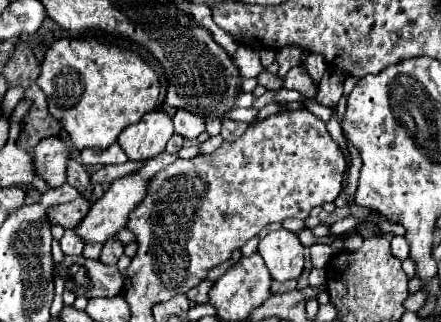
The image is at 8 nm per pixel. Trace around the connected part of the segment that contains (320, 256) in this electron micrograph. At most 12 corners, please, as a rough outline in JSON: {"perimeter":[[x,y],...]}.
{"perimeter":[[313,244],[311,264],[313,268],[325,268],[333,256],[333,248],[327,244]]}

